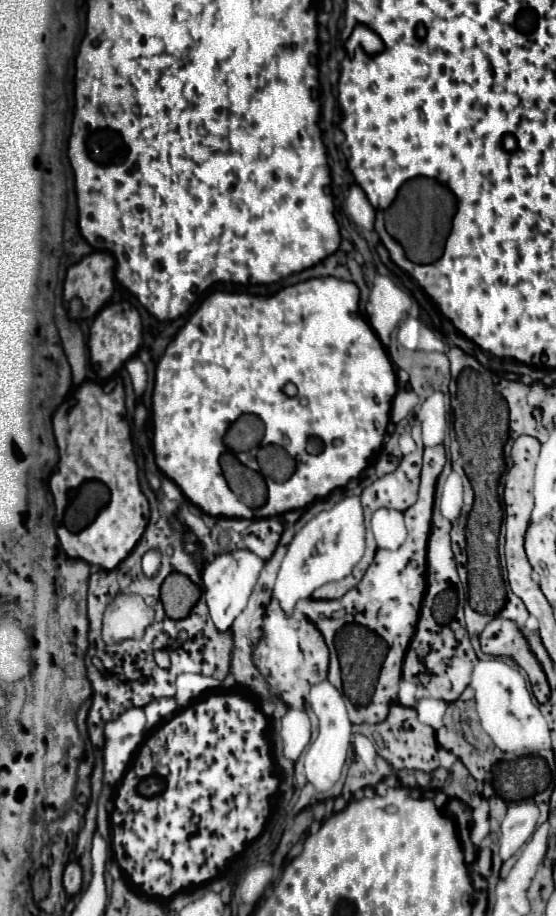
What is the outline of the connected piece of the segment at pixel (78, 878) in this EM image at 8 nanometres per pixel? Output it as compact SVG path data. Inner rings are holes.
M73 860L73 862L67 864L65 874L63 874L63 886L65 886L67 894L69 894L69 896L79 894L79 890L81 890L81 882L83 882L83 870L81 870L79 862Z

